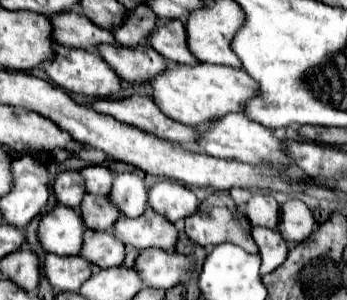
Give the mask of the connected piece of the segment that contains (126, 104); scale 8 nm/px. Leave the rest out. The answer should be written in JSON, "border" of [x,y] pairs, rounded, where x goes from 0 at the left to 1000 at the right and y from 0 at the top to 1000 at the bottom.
{"border":[[[380,317],[380,323],[346,330],[346,337],[282,330],[265,343],[265,363],[277,363],[282,377],[300,377],[300,383],[323,383],[329,397],[386,417],[432,450],[450,450],[450,457],[467,457],[467,463],[484,463],[484,470],[501,470],[519,483],[565,483],[571,457],[576,457],[565,443],[565,430],[478,390],[455,363],[455,350],[444,337],[432,337],[427,323]]]}

